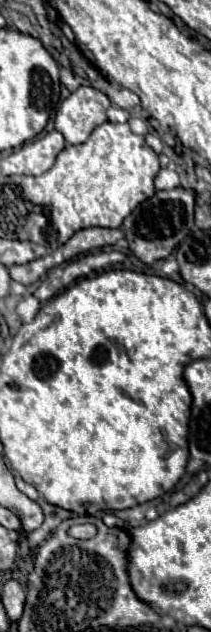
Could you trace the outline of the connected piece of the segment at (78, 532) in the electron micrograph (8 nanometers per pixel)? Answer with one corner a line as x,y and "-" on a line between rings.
72,525
70,535
76,539
92,539
96,535
96,527
94,525

